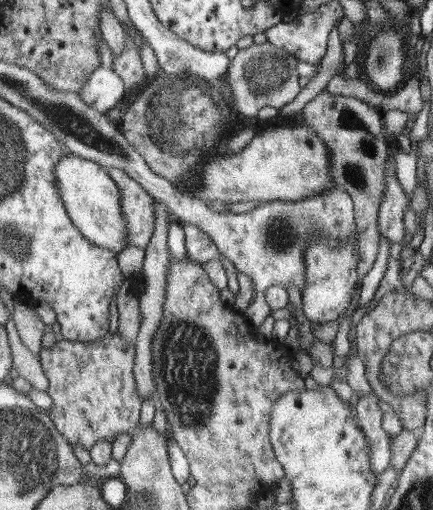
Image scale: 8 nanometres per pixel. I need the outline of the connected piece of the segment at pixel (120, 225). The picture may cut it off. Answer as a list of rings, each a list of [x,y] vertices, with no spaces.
[[[66,152],[57,162],[53,175],[56,175],[60,195],[72,222],[89,241],[105,250],[115,252],[115,255],[128,247],[128,223],[122,212],[122,193],[107,169],[92,160]]]

